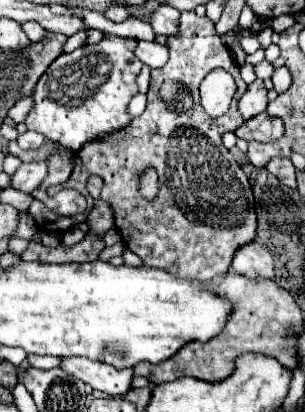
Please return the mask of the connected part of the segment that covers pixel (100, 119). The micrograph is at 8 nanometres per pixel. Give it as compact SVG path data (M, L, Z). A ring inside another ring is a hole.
M106 34L96 46L86 44L70 54L60 54L34 88L34 106L24 120L26 128L40 132L46 140L78 150L88 140L100 138L100 134L110 134L128 126L130 116L126 114L126 106L132 96L138 94L136 76L142 68L142 62L134 56L134 48L134 38ZM90 56L100 56L98 64L86 64Z

